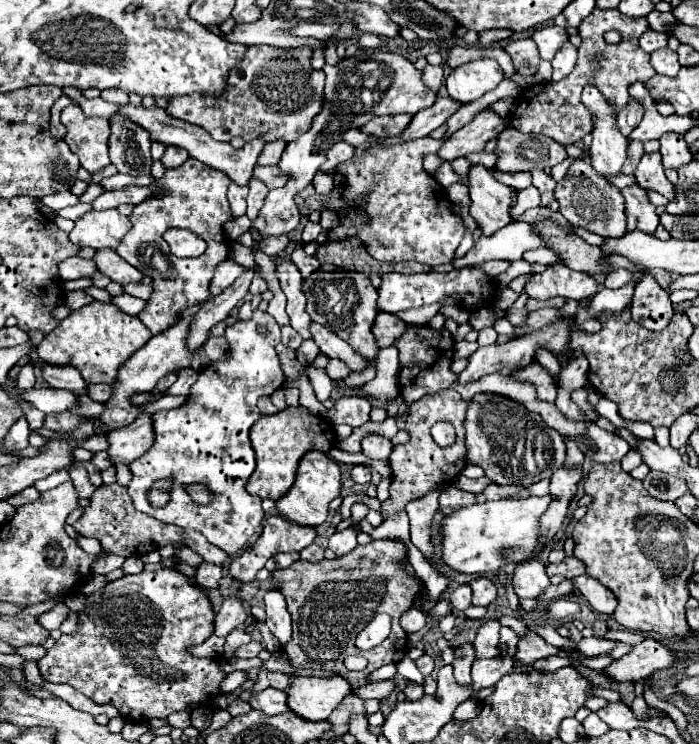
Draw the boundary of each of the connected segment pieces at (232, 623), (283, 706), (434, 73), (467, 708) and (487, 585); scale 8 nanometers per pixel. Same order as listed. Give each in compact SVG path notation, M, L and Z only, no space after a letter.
M236 596L226 598L214 620L214 636L226 638L234 628L242 626L246 618L248 618L248 612L246 612L242 600Z
M266 688L266 690L260 690L260 692L254 692L248 700L248 704L254 708L254 710L262 710L264 714L282 714L282 712L288 712L288 704L286 704L286 694L282 690L276 690L276 688Z
M426 66L424 68L424 82L426 86L430 86L432 90L438 90L442 86L442 80L444 80L444 72L442 72L442 66Z
M470 698L470 700L466 700L464 704L460 704L460 706L456 708L454 718L456 718L456 720L472 720L472 718L476 718L478 714L480 714L480 702L474 700L474 698Z
M474 578L468 584L472 588L474 606L488 606L496 598L496 586L488 578Z

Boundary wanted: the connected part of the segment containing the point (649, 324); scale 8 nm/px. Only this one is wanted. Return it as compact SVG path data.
M646 274L646 278L638 282L630 314L634 322L642 324L648 330L664 330L668 326L674 308L668 292L662 290L652 274Z

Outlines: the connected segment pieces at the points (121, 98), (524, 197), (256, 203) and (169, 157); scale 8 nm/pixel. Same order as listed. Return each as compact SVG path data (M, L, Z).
M104 90L102 98L108 100L108 102L114 102L114 104L126 104L128 92L124 92L124 90Z
M530 186L530 188L524 188L524 190L518 192L518 202L516 202L516 206L512 208L512 214L514 214L514 216L520 216L520 214L524 214L526 210L538 208L538 206L540 206L540 192L538 192L538 188Z
M252 178L250 184L248 184L248 188L250 188L250 192L248 192L248 212L246 212L246 216L250 220L256 220L256 214L260 212L262 204L264 204L268 188L258 178Z
M168 146L164 156L162 156L162 164L166 168L176 168L176 166L182 166L182 162L188 160L188 152L178 148L178 146Z

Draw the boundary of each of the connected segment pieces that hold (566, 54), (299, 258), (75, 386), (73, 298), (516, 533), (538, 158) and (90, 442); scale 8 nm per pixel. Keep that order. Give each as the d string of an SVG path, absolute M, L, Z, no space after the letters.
M564 42L564 46L560 46L560 52L556 52L552 66L554 66L554 74L552 74L554 82L568 76L576 66L576 48L570 42Z
M302 246L296 248L296 250L290 254L290 258L292 258L294 266L300 270L300 274L302 274L304 278L310 276L310 274L314 274L314 272L320 268L318 258L316 258L316 256L306 256L306 252L304 252Z
M42 364L42 378L50 388L64 388L74 394L86 394L86 382L72 366Z
M82 290L66 292L66 298L64 298L64 306L66 306L66 308L70 308L70 310L78 310L78 308L82 308L82 306L90 304L90 302L94 302L94 298L92 298L92 296L88 296L88 294L84 294Z
M530 496L526 500L496 500L454 510L438 524L442 534L442 564L462 574L492 572L516 560L524 560L536 550L540 516L546 512L552 496Z
M506 128L498 136L496 154L500 156L496 168L502 172L530 172L536 168L550 172L552 166L568 158L564 146L556 140L544 134L522 134L516 128Z
M96 434L92 436L92 438L89 438L88 440L78 442L78 447L86 448L87 450L90 450L93 453L99 452L99 451L106 451L109 444L107 441L107 435L106 434Z

